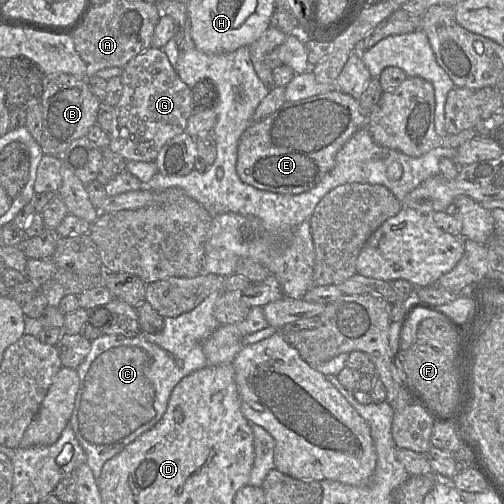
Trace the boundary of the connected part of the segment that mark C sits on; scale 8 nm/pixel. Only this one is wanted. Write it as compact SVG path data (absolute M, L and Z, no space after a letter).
M213 292L193 310L178 317L164 318L163 328L158 333L141 331L133 337L103 335L91 341L90 352L76 368L80 386L69 423L86 453L86 464L97 480L105 462L119 454L127 445L162 419L167 410L170 395L181 379L207 366L202 345L221 326L213 313L221 294L222 292Z

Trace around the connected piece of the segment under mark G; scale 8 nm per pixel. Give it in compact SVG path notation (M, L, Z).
M150 47L129 60L122 68L120 78L122 96L114 106L108 147L127 161L154 161L167 141L185 132L188 118L193 113L191 88L179 78L166 54L155 47Z

